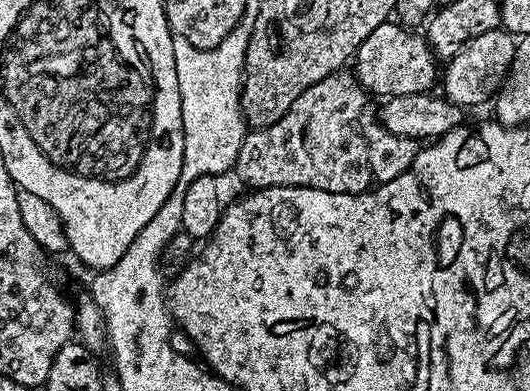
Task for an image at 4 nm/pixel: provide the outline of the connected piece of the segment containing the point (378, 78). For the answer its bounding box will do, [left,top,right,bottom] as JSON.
[354,22,437,98]

